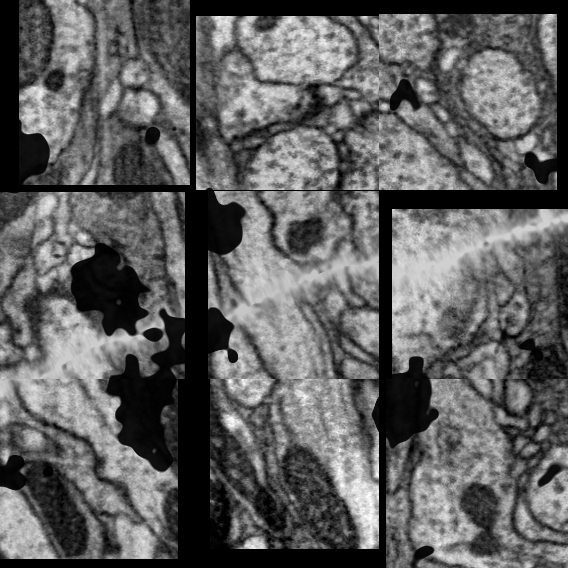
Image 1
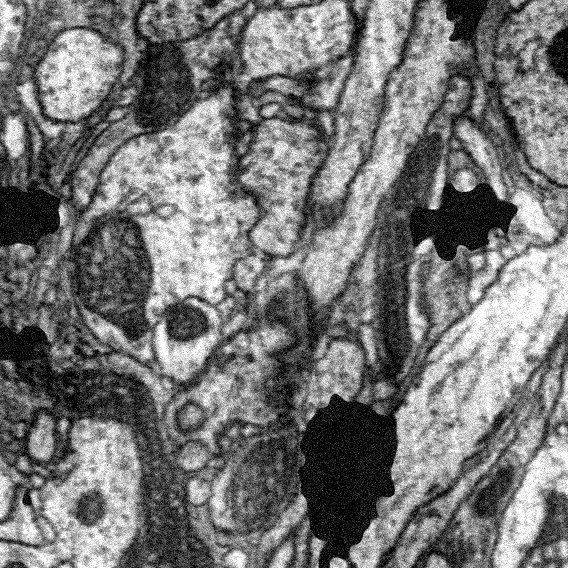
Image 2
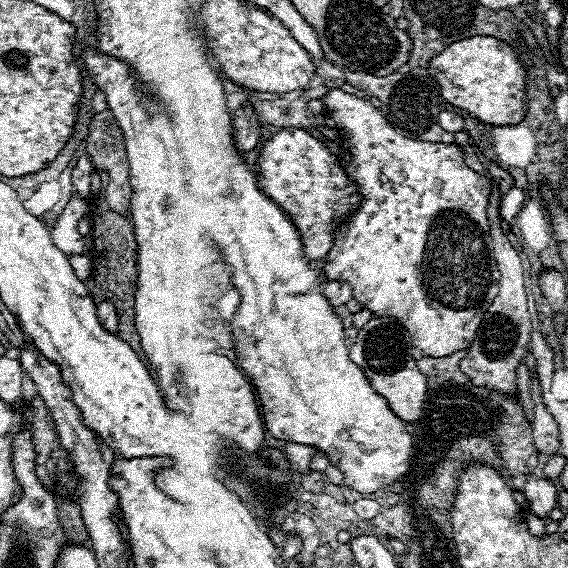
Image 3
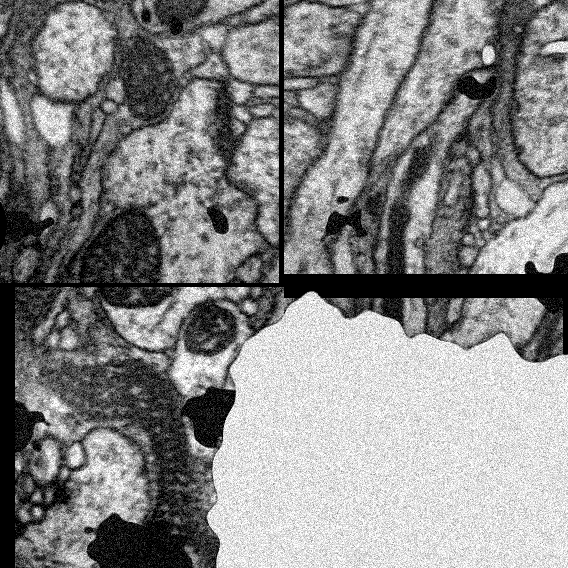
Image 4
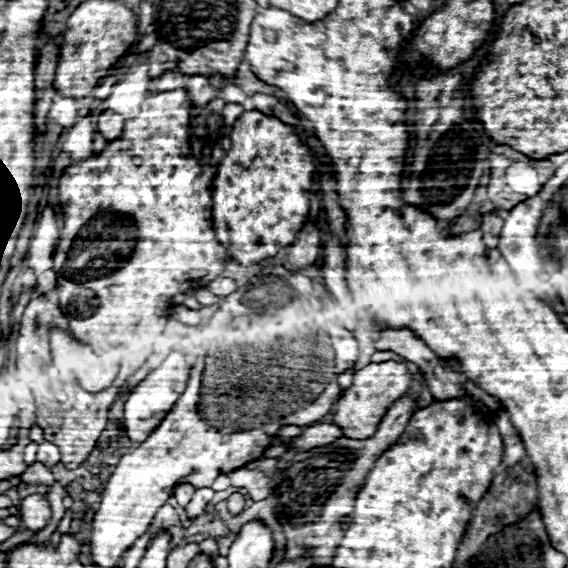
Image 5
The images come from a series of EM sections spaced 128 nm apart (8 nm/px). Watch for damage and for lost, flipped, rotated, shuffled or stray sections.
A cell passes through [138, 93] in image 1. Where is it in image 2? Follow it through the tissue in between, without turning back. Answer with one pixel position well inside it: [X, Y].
[476, 143]

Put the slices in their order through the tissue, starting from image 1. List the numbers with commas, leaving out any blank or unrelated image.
1, 2, 4, 3, 5

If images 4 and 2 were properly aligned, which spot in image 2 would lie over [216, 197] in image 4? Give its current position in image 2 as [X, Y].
[216, 205]

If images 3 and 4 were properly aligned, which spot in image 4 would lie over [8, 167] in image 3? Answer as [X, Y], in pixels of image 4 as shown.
[559, 161]

